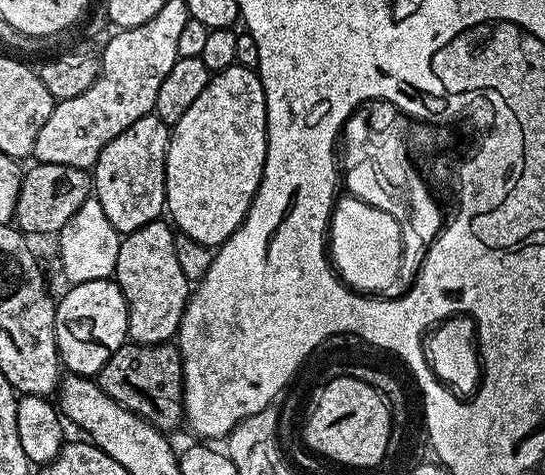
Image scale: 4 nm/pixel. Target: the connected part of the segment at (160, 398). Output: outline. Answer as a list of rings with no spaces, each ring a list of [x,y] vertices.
[[[127,341],[99,369],[96,382],[112,401],[124,405],[163,433],[171,433],[184,423],[182,410],[182,354],[173,342],[158,346]]]

